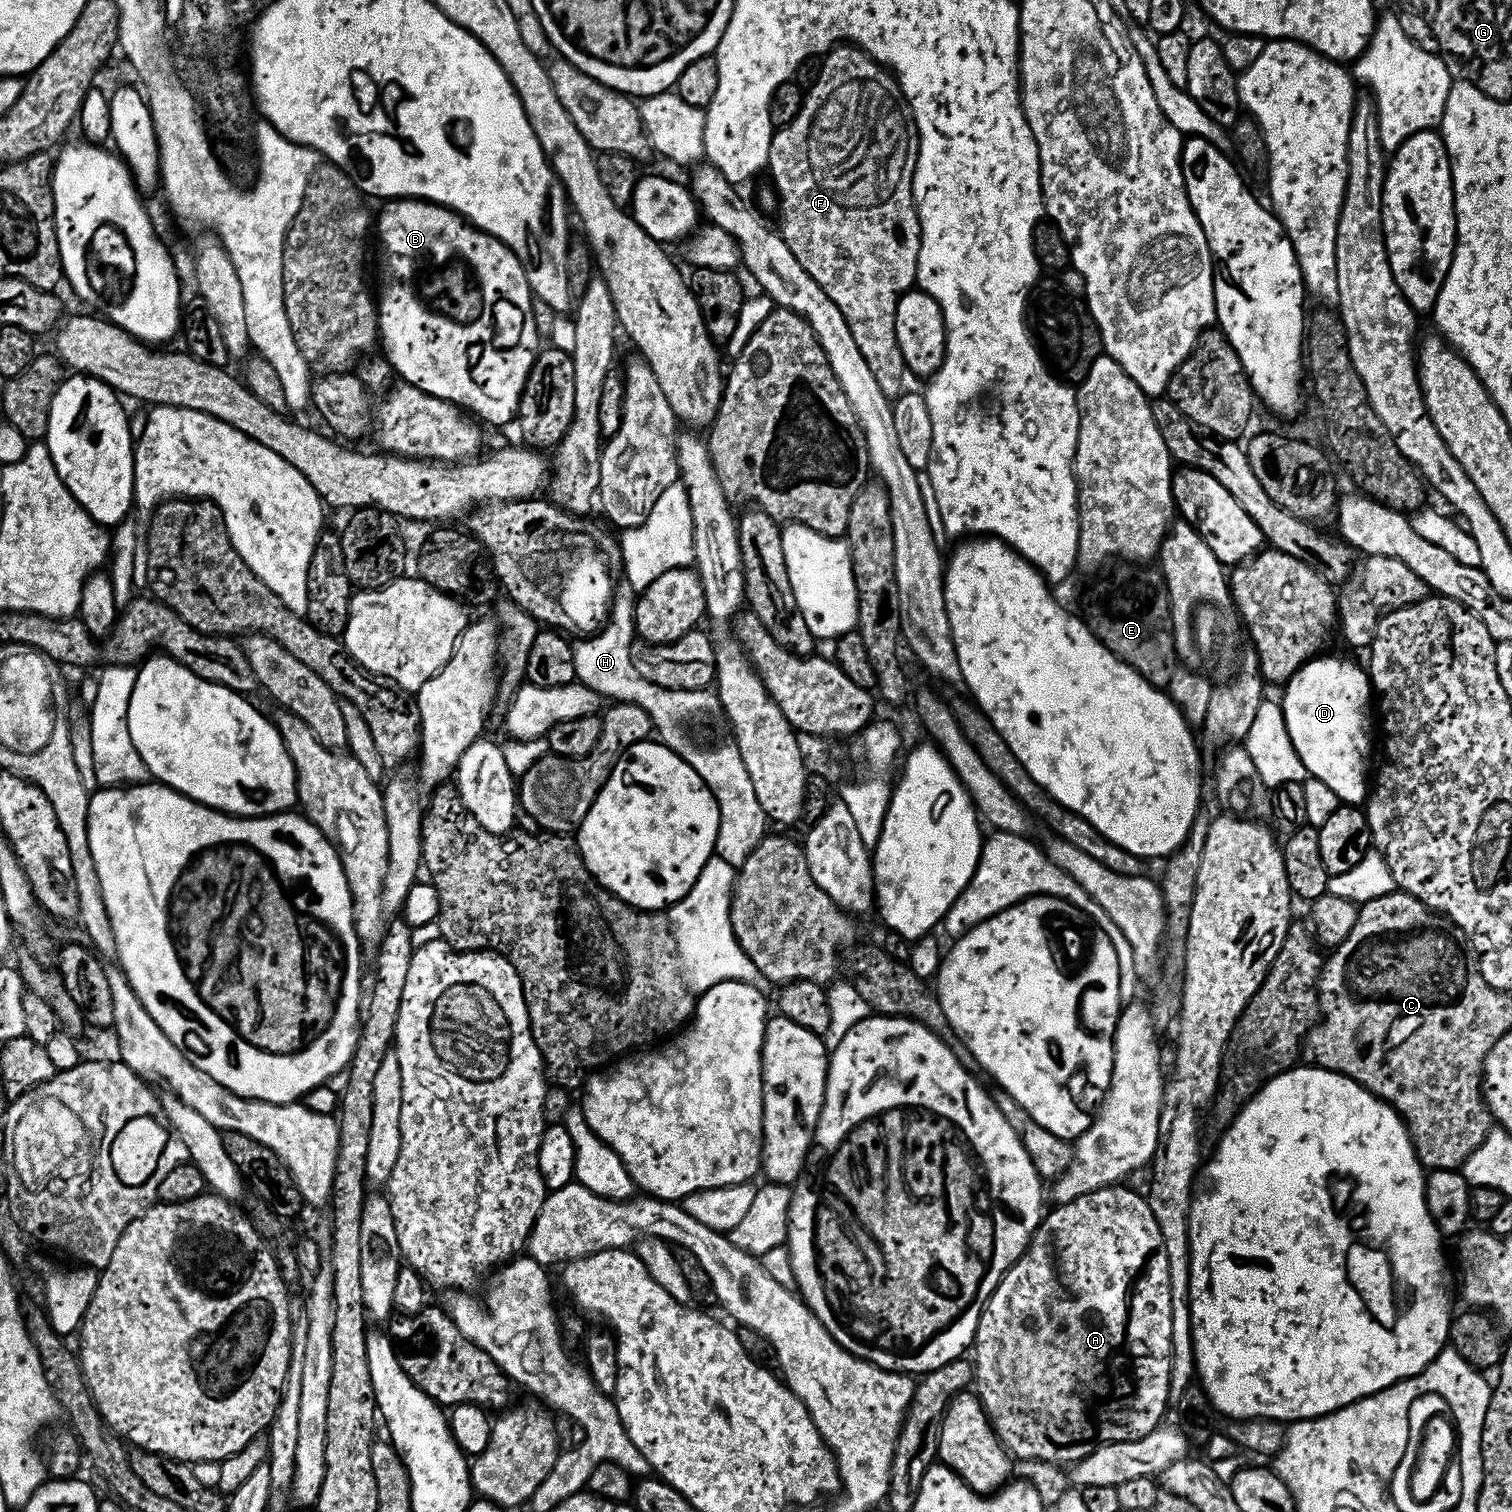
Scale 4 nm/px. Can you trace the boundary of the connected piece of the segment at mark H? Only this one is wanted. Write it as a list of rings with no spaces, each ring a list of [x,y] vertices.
[[[622,578],[617,581],[613,589],[609,617],[602,630],[573,645],[576,677],[601,697],[608,696],[614,702],[636,703],[639,708],[646,710],[647,716],[652,720],[653,729],[658,730],[659,743],[677,752],[690,766],[694,766],[694,770],[698,770],[702,782],[706,782],[720,807],[715,855],[726,858],[732,868],[739,869],[740,865],[746,862],[750,850],[754,850],[754,846],[758,846],[758,842],[762,842],[762,838],[769,831],[768,815],[764,813],[762,806],[758,806],[758,798],[754,795],[754,782],[750,782],[750,774],[742,762],[735,742],[707,748],[706,745],[699,744],[688,729],[688,724],[692,724],[694,731],[700,732],[703,728],[716,728],[725,723],[720,699],[715,691],[670,690],[647,682],[646,678],[642,678],[638,670],[635,670],[631,648],[636,638],[634,608],[637,597],[637,591],[630,586],[628,580]]]

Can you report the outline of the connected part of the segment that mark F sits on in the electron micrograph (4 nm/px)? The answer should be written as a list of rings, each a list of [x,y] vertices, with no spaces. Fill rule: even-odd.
[[[840,42],[828,49],[816,73],[816,83],[807,89],[804,96],[804,105],[796,112],[796,117],[785,128],[777,127],[771,133],[772,141],[766,144],[768,149],[767,171],[772,171],[771,187],[774,189],[780,212],[780,226],[778,233],[785,240],[794,257],[801,263],[802,269],[825,292],[830,302],[838,306],[842,317],[848,323],[849,332],[858,350],[865,358],[866,366],[877,379],[878,386],[888,398],[901,395],[900,383],[906,371],[902,358],[902,350],[898,346],[896,337],[896,307],[900,297],[916,284],[916,267],[920,253],[920,216],[916,213],[916,200],[912,196],[912,179],[916,169],[916,154],[918,151],[918,137],[916,135],[916,122],[907,100],[900,92],[900,82],[888,71],[885,65],[876,61],[862,48],[851,42]]]

